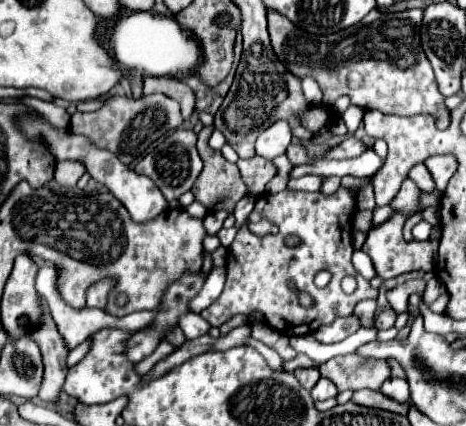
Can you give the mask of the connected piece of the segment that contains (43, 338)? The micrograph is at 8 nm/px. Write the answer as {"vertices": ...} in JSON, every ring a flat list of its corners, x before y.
{"vertices":[[41,297,41,307,45,309,45,321,43,321,41,329,37,329,37,333,29,333,29,337,39,343,41,353,43,353,43,365,45,365,45,381,41,385,39,399,47,401,47,403,57,403,65,377,67,377,67,371,69,371,69,367,67,367,69,347,65,345,65,339,57,331,57,325,55,325,43,297]]}

